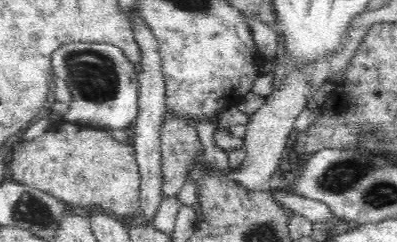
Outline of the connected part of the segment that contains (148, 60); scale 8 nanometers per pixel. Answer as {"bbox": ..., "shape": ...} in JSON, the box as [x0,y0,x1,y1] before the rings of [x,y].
{"bbox":[132,18,167,226],"shape":[[[135,18],[132,27],[135,40],[139,43],[142,51],[142,75],[138,76],[138,117],[135,127],[133,147],[136,152],[137,163],[139,164],[140,173],[142,174],[141,195],[139,197],[140,212],[145,218],[145,223],[150,226],[152,215],[159,207],[161,195],[161,140],[159,140],[159,127],[163,121],[163,115],[167,111],[165,101],[164,75],[160,66],[158,51],[156,50],[156,41],[152,38],[151,32],[142,19]]]}

